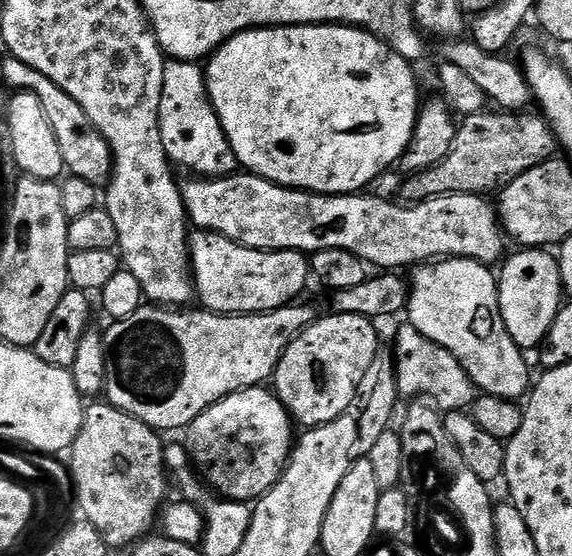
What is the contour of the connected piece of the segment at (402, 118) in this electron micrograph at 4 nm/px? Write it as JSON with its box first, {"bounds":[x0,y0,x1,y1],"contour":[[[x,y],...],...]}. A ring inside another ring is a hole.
{"bounds":[206,24,422,194],"contour":[[[317,24],[315,26],[273,26],[271,28],[257,28],[254,30],[243,30],[240,34],[233,34],[227,42],[222,43],[206,62],[206,77],[209,100],[213,104],[214,112],[217,113],[218,120],[225,130],[226,140],[229,141],[230,148],[233,149],[234,156],[237,158],[239,165],[248,168],[252,161],[256,158],[256,166],[254,172],[259,178],[265,178],[271,182],[278,183],[279,186],[290,186],[293,190],[311,190],[313,194],[355,194],[363,191],[383,170],[388,170],[391,166],[395,167],[400,161],[400,157],[406,152],[406,148],[412,139],[412,133],[416,127],[416,115],[419,114],[422,107],[422,97],[420,98],[420,86],[416,83],[416,74],[413,63],[407,62],[402,56],[398,56],[398,52],[394,52],[389,46],[383,42],[381,38],[371,34],[370,31],[359,26],[345,26],[343,24]],[[252,134],[256,134],[256,154],[252,151]]]}

